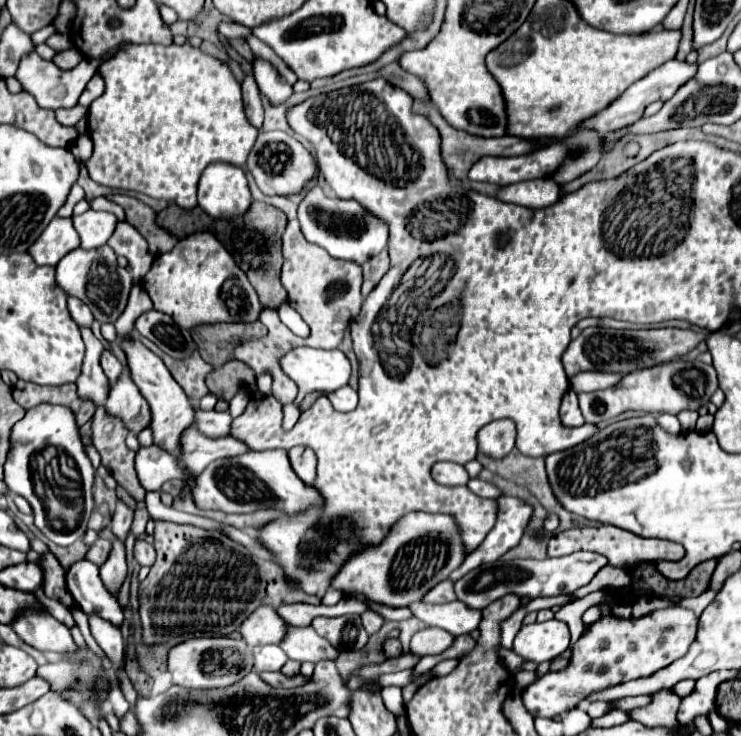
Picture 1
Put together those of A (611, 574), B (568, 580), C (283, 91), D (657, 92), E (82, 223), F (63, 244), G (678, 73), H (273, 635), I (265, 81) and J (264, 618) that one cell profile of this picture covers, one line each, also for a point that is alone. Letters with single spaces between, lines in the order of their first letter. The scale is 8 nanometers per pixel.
A
B
C I
D G
E
F
H J

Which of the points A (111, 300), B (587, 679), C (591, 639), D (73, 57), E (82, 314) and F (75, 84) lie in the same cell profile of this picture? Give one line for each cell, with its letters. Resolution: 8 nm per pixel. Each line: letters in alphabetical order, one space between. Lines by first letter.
A
B C
D
E
F

